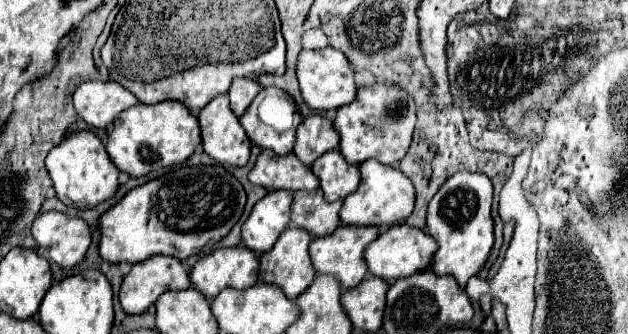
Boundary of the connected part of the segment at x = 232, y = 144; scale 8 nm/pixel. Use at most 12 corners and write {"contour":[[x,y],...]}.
{"contour":[[229,96],[199,112],[205,152],[223,166],[245,166],[251,154]]}

